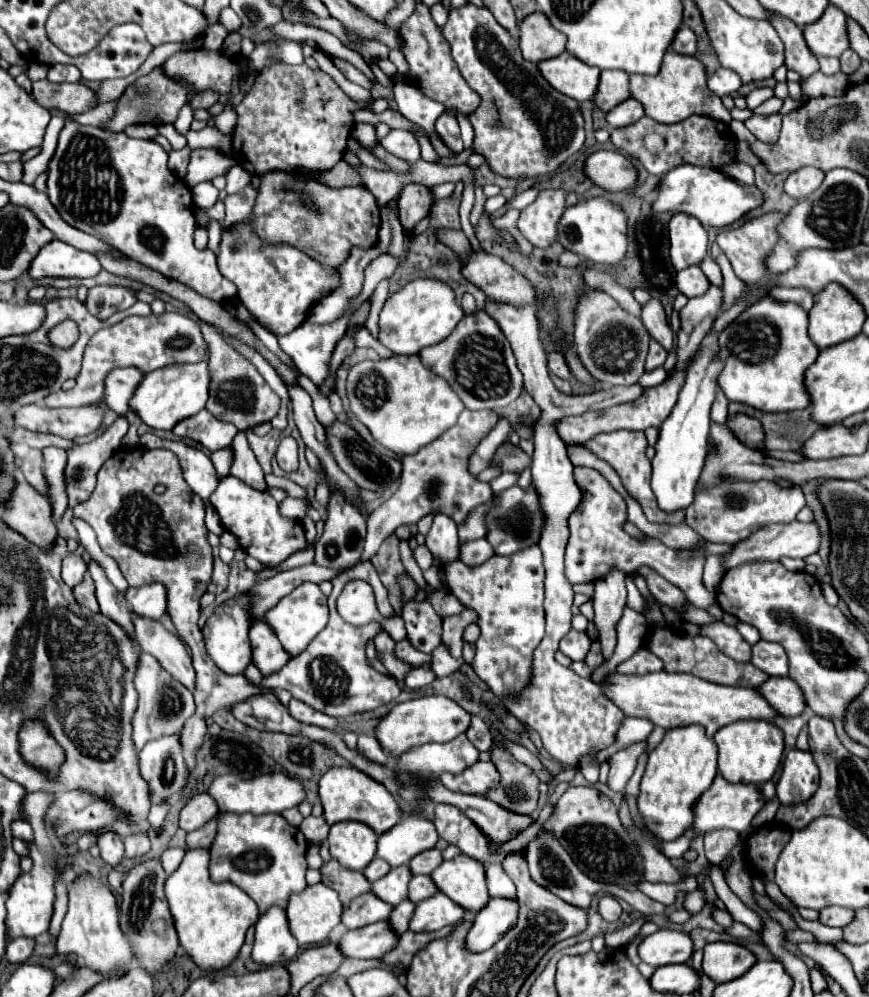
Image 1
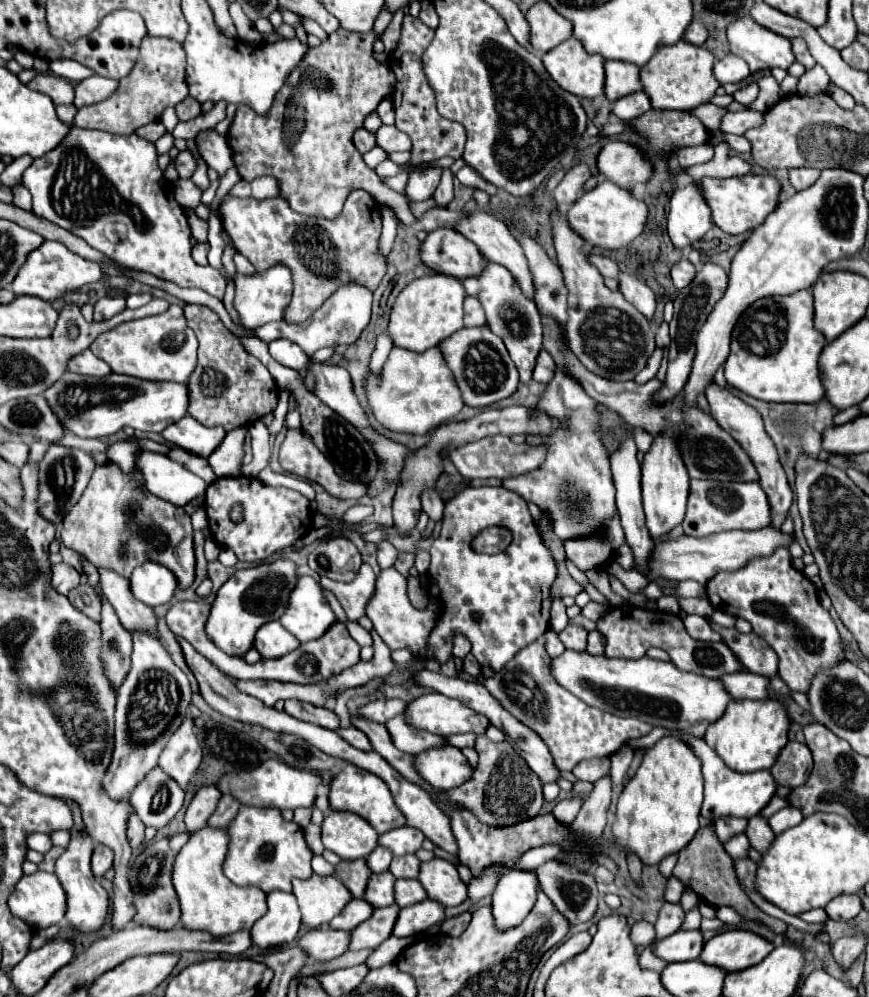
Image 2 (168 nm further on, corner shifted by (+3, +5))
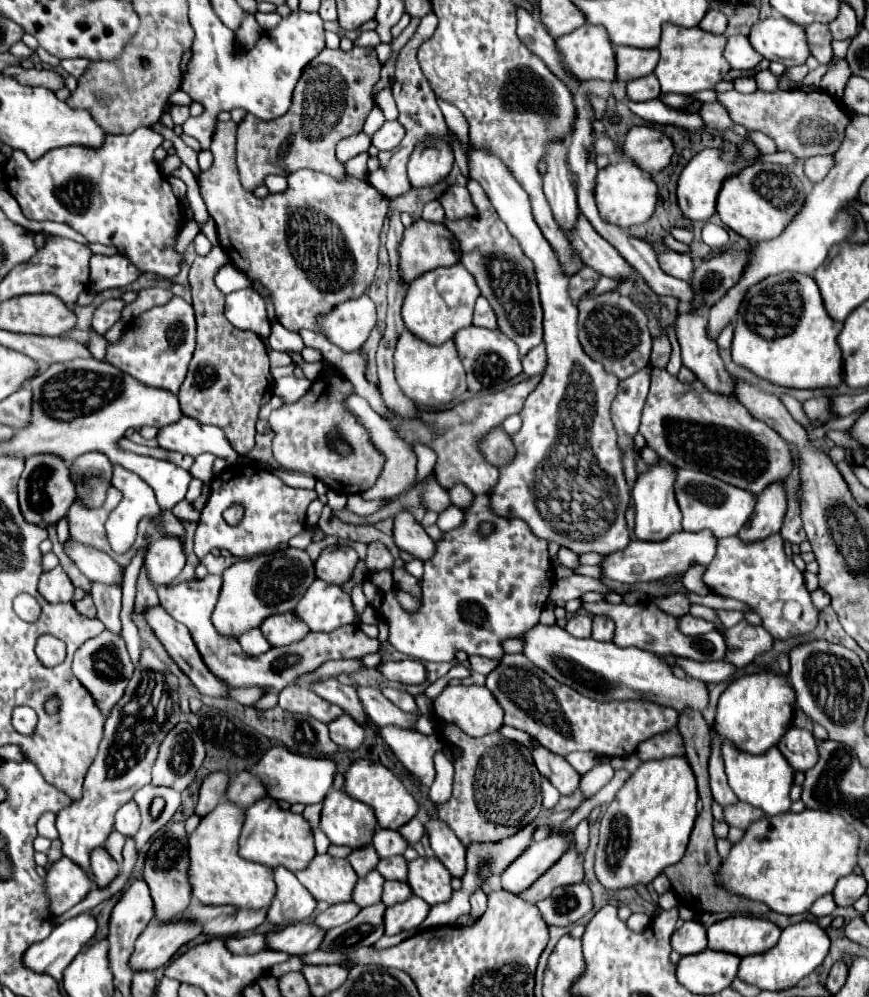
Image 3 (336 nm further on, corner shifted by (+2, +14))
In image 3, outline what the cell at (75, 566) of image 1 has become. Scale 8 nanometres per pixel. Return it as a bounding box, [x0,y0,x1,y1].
[38,565,74,603]

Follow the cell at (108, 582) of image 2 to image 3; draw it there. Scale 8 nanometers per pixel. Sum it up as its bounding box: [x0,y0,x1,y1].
[64,541,124,587]

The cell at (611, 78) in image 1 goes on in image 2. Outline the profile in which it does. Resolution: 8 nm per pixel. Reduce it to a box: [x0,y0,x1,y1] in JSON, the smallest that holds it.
[605,60,643,102]

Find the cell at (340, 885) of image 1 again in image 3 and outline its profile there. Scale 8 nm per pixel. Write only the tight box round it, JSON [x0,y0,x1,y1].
[346,845,380,877]

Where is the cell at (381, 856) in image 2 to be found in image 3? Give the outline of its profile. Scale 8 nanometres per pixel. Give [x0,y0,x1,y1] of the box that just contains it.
[374,827,408,859]

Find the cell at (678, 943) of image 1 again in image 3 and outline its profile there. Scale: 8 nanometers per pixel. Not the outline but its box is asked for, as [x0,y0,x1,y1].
[672,921,706,955]

